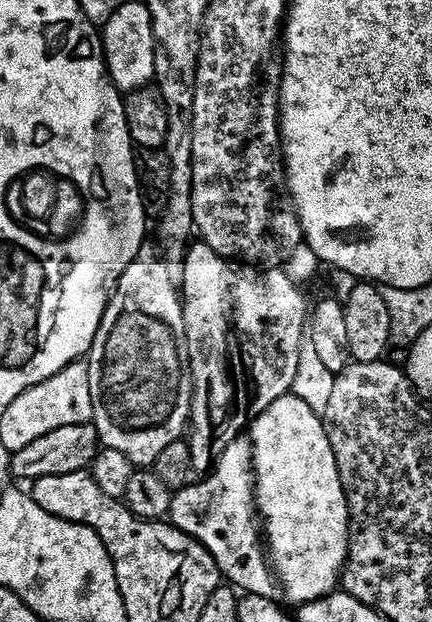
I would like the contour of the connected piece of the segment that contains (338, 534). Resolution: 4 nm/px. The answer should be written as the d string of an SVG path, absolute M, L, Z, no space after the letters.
M291 392L284 394L230 440L209 473L170 498L169 524L196 538L212 555L219 574L243 594L264 595L282 603L305 603L335 592L339 584L350 551L352 514L335 446L326 438L318 417L319 410L304 399Z

